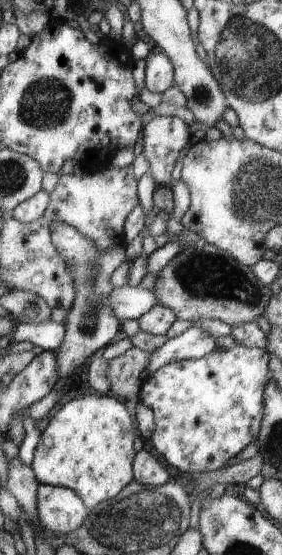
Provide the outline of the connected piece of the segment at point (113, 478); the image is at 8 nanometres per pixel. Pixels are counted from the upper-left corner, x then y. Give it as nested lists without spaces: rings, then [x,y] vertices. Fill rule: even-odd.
[[[93,393],[70,400],[41,431],[32,463],[36,481],[76,491],[88,508],[93,509],[101,502],[115,498],[133,481],[133,439],[133,419],[127,407],[113,394]]]

